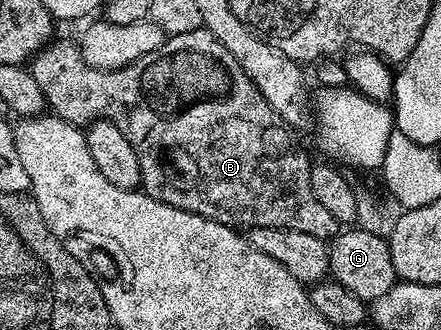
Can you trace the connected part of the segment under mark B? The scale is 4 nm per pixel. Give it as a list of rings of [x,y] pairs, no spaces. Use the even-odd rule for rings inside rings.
[[[202,29],[191,33],[170,35],[159,49],[148,51],[146,55],[139,57],[133,63],[128,63],[127,66],[114,71],[88,67],[81,60],[81,48],[76,42],[68,43],[65,39],[59,39],[46,43],[28,64],[27,69],[33,74],[35,85],[39,85],[52,114],[58,115],[60,119],[78,125],[89,125],[94,120],[114,123],[122,131],[124,137],[127,137],[127,141],[135,151],[135,156],[139,159],[140,190],[144,191],[146,195],[152,199],[163,201],[175,209],[183,209],[187,213],[207,217],[216,223],[240,225],[245,229],[251,227],[299,229],[299,233],[311,233],[311,237],[319,237],[326,241],[332,240],[333,236],[337,234],[339,224],[331,213],[319,205],[318,198],[315,197],[314,190],[311,189],[311,173],[309,171],[311,160],[309,161],[308,157],[297,148],[297,143],[293,140],[294,132],[289,124],[281,120],[279,113],[275,113],[275,109],[271,109],[271,105],[267,105],[267,101],[261,96],[259,89],[255,89],[255,85],[247,77],[247,73],[243,73],[239,61],[235,61],[235,57],[231,57],[231,53],[227,53],[227,49],[223,49],[223,45],[210,31]]]

